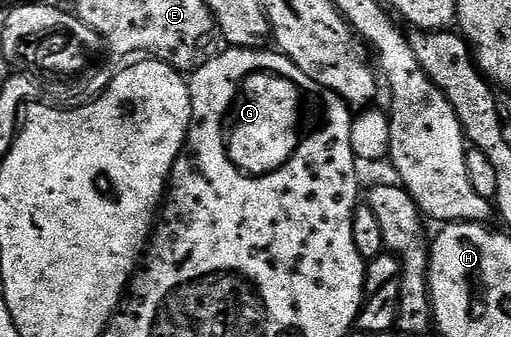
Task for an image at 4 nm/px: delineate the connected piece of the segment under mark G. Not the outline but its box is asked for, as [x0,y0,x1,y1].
[219,66,308,175]

